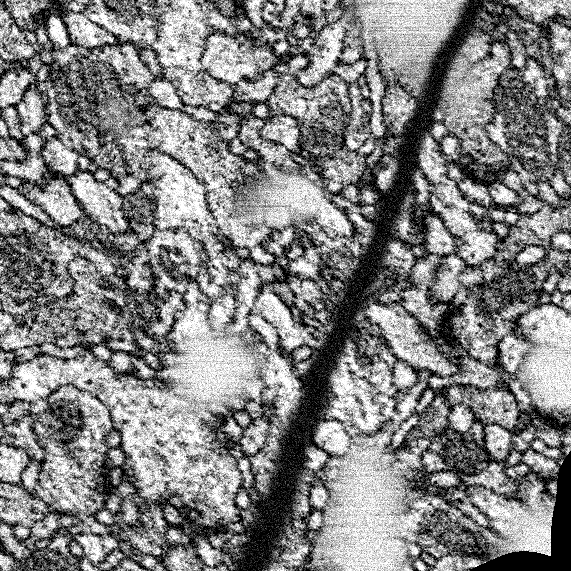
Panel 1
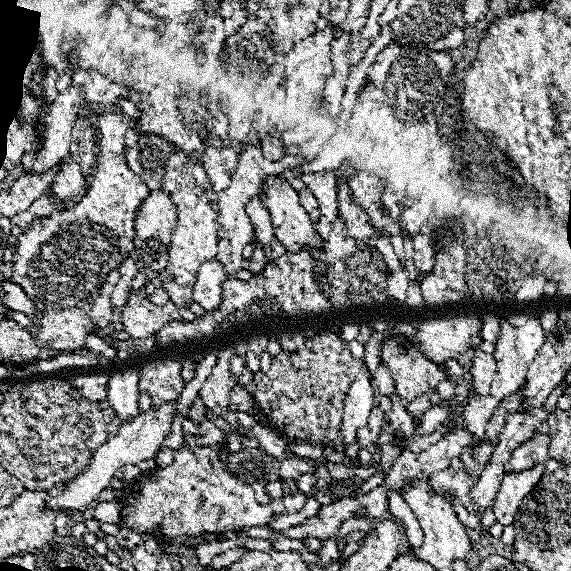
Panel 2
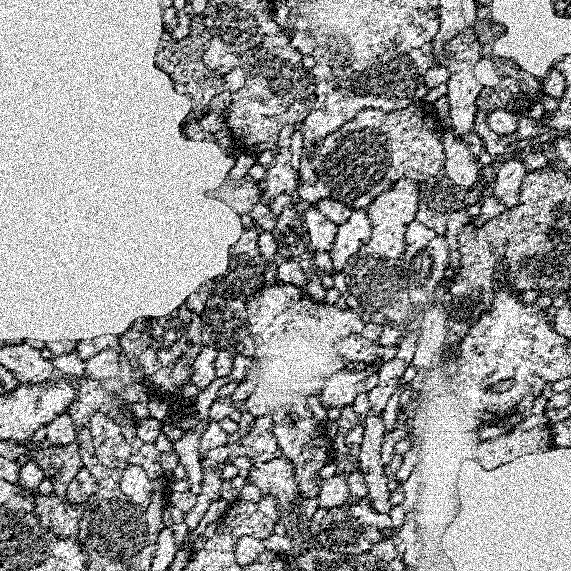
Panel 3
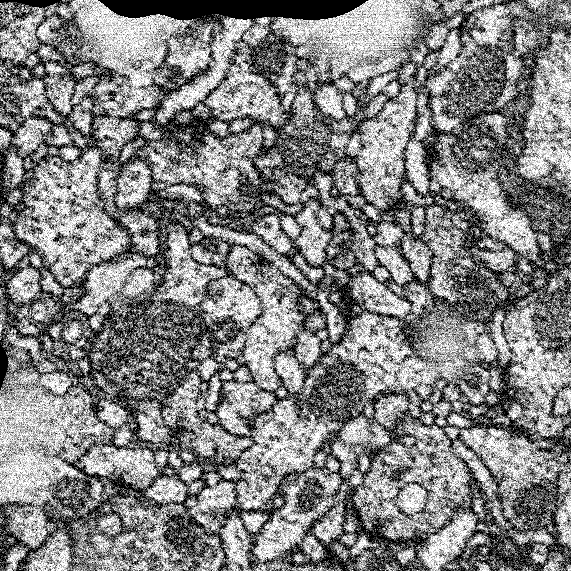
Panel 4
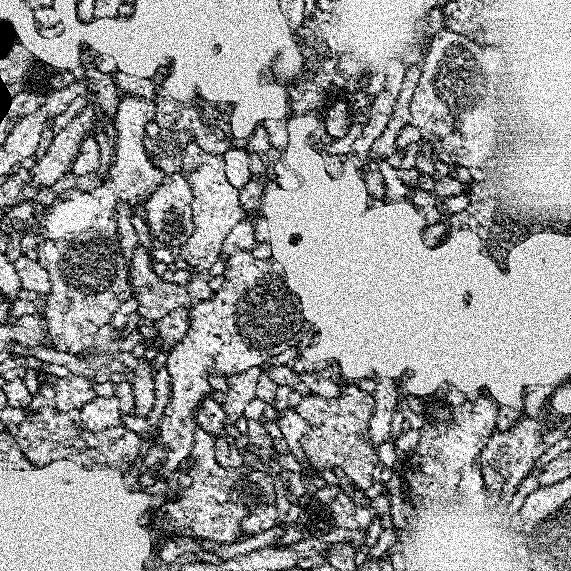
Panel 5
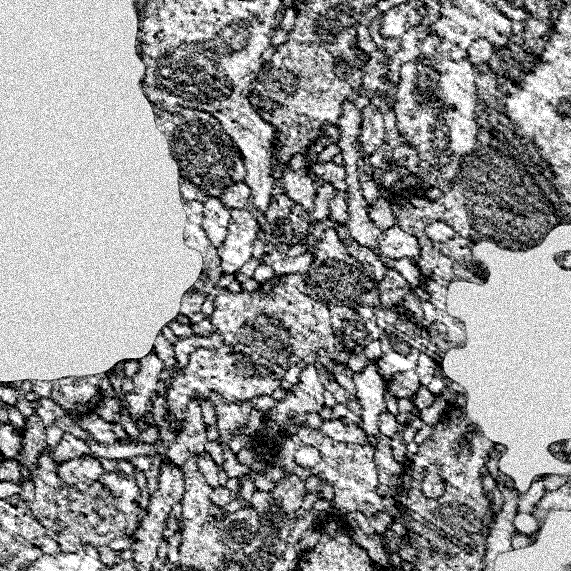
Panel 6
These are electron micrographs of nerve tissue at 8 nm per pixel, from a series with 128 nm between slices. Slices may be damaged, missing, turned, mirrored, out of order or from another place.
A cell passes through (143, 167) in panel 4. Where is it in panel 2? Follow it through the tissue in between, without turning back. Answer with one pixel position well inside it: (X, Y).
(58, 142)

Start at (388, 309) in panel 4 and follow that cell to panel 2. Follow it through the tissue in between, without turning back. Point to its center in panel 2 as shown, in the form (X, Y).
(292, 225)

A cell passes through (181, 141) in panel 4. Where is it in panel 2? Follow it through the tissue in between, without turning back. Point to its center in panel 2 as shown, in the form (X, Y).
(185, 97)

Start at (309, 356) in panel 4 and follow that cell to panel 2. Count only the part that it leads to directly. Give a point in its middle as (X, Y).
(234, 228)

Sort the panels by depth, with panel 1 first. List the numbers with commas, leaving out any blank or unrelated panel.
1, 3, 6, 5, 2, 4

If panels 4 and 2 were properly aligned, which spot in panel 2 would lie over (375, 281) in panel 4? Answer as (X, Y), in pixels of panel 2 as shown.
(308, 219)

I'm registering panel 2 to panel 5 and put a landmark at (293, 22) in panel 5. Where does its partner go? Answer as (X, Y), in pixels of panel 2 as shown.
(248, 14)

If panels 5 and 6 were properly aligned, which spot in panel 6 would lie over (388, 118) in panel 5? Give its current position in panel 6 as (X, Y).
(361, 146)

